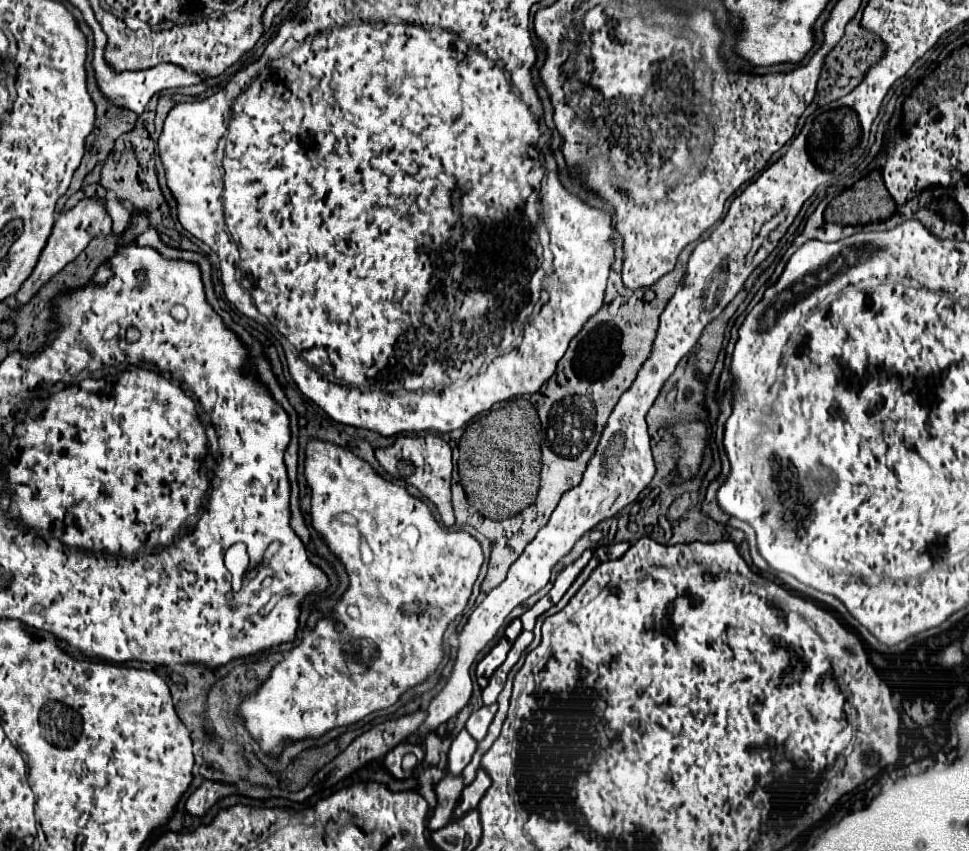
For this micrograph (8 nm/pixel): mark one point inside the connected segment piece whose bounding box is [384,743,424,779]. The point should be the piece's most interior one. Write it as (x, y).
(393, 760)

